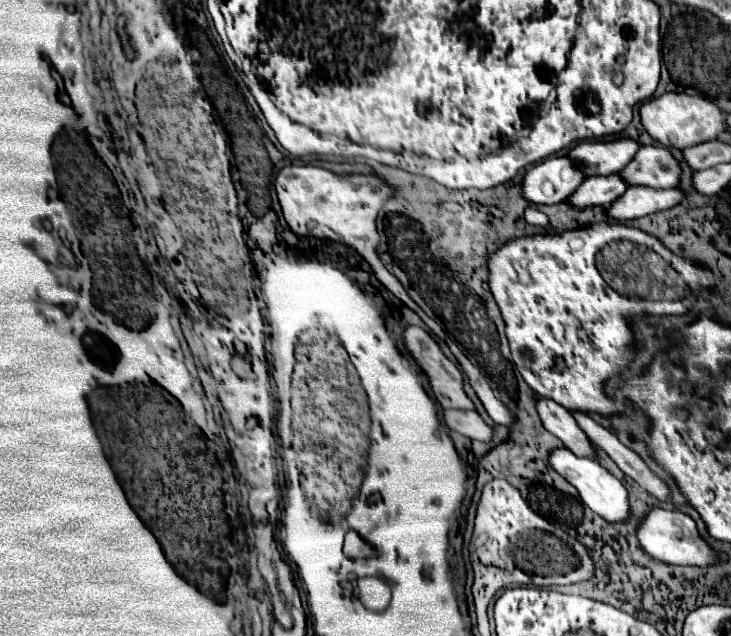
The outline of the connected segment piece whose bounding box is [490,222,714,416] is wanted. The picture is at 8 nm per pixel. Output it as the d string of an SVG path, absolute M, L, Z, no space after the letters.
M616 222L596 224L564 234L516 238L490 256L490 290L506 322L512 362L524 382L540 396L550 398L568 410L596 412L602 416L624 408L606 398L602 382L612 374L622 372L626 364L634 359L635 338L629 326L633 318L644 313L687 315L698 301L697 298L686 298L684 302L688 302L688 308L684 308L684 302L680 304L680 300L626 298L612 290L608 282L600 278L596 268L596 254L602 246L612 242L612 238L648 246L683 275L686 284L694 290L702 286L700 280L704 284L714 282L708 268L700 268L692 260L672 254L654 236Z

